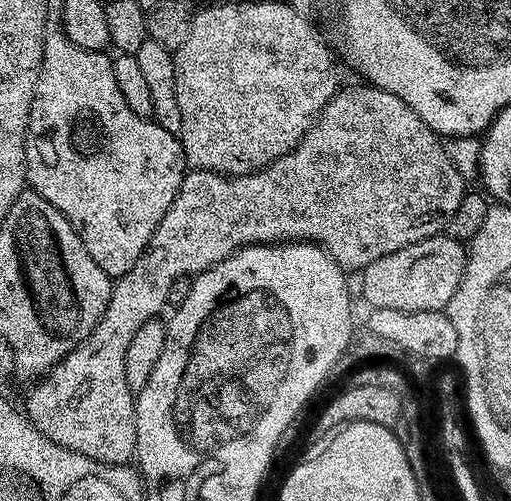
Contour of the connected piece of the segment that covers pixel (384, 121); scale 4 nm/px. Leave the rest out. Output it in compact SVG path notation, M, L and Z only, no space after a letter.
M374 84L362 85L344 85L336 90L329 104L319 113L319 117L315 125L312 126L311 131L293 149L285 156L273 160L267 166L263 166L262 169L254 170L252 174L232 174L228 176L226 174L218 174L212 170L192 169L188 169L184 173L181 188L177 192L173 204L157 224L157 228L147 245L147 251L137 260L137 264L133 264L133 268L129 268L129 272L125 272L121 277L114 279L107 311L103 314L101 321L95 326L95 330L88 336L85 342L82 342L73 352L69 352L63 361L42 375L32 385L36 386L28 392L25 417L35 427L37 432L41 432L53 444L64 446L67 450L72 450L81 456L91 458L96 464L106 464L111 468L116 468L115 466L121 465L122 462L132 461L135 458L135 445L137 444L137 428L135 427L136 395L129 388L129 384L125 384L125 348L129 348L129 340L133 340L133 335L136 334L137 328L141 328L141 324L145 324L145 320L158 318L164 313L162 311L163 305L165 307L168 305L169 299L176 289L175 281L182 274L188 274L188 276L202 274L210 266L215 266L218 262L224 262L229 255L243 249L244 246L252 244L286 244L288 242L321 244L322 249L326 250L331 259L344 272L362 272L366 270L369 264L373 264L373 260L381 260L381 256L389 256L389 252L397 252L401 248L409 248L409 244L417 244L421 240L429 240L433 236L446 231L449 220L453 220L453 212L457 212L457 208L463 199L465 181L458 172L456 164L453 164L453 160L447 155L440 135L436 134L434 130L430 130L421 120L421 116L417 116L417 112L413 112L413 108L409 108L409 104L405 104L405 100L401 100L393 92L383 90Z

